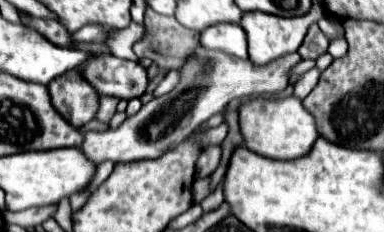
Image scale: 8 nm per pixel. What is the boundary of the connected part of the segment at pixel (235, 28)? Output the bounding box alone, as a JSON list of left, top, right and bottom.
[201,24,247,58]

